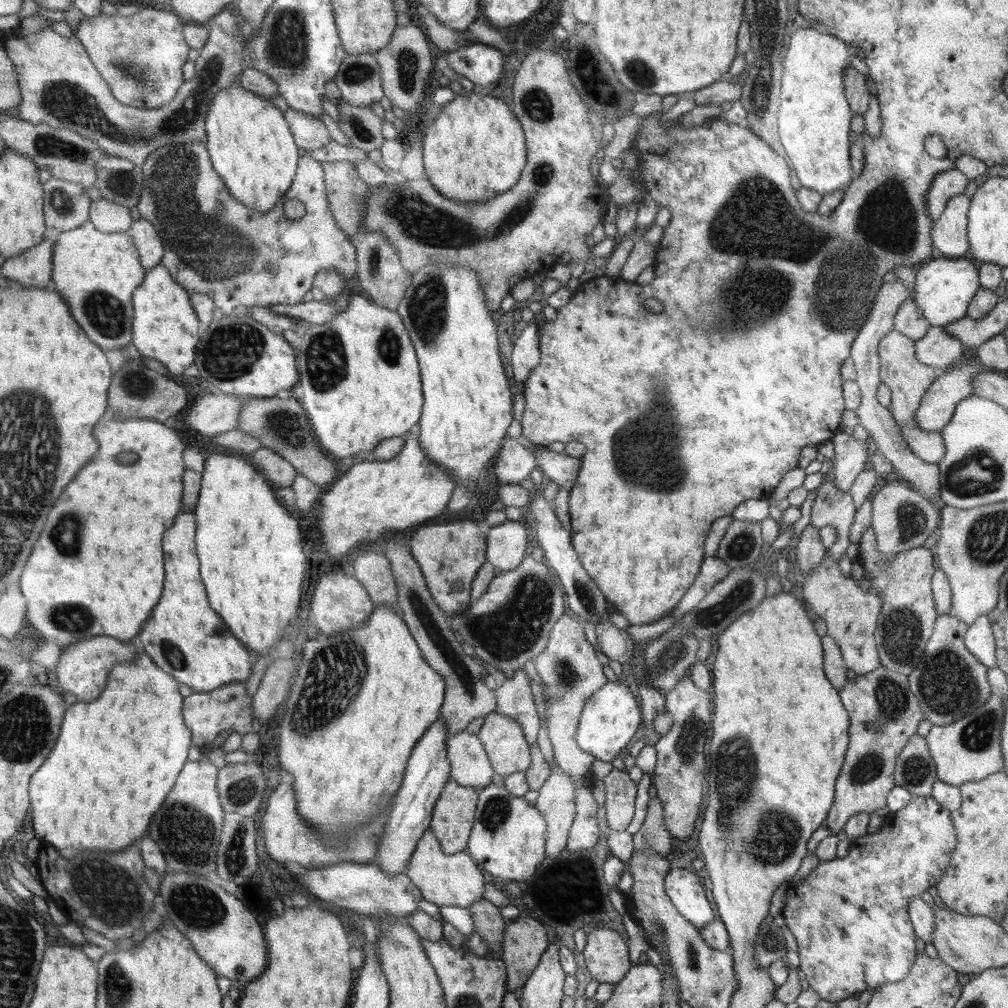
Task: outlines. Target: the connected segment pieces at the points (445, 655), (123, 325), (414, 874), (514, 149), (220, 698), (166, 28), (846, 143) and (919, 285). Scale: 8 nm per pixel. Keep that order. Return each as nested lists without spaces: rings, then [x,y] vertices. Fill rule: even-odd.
[[[386,538],[385,542],[383,553],[391,562],[391,571],[397,588],[398,610],[426,662],[444,679],[445,697],[440,714],[449,736],[455,735],[464,731],[474,718],[485,717],[496,710],[497,700],[494,691],[485,683],[485,667],[477,664],[474,657],[468,656],[463,651],[462,643],[454,637],[448,617],[434,602],[421,568],[412,554],[406,550],[403,538],[397,542]]]
[[[90,220],[82,226],[61,232],[54,243],[51,278],[53,288],[65,299],[74,320],[102,350],[120,349],[132,340],[133,293],[146,276],[139,252],[129,233],[100,232]]]
[[[430,827],[424,831],[422,838],[418,840],[405,874],[416,885],[416,888],[421,890],[422,896],[426,900],[439,907],[469,908],[483,898],[485,882],[480,867],[466,851],[460,851],[453,855],[442,852],[439,840]]]
[[[472,93],[455,97],[444,105],[444,110],[425,129],[423,163],[429,181],[442,196],[458,202],[484,202],[510,190],[519,180],[526,164],[526,142],[519,120],[510,112],[508,105],[492,95]]]
[[[230,683],[205,693],[193,693],[183,698],[182,716],[191,730],[191,742],[198,748],[214,747],[220,734],[238,732],[241,735],[255,730],[255,719],[251,709],[253,700],[246,695],[245,683]]]
[[[142,4],[134,15],[84,17],[76,31],[89,59],[108,84],[116,100],[139,109],[166,107],[176,98],[185,82],[182,68],[188,60],[189,47],[183,36],[184,23],[171,10]]]
[[[803,26],[787,39],[784,72],[781,78],[781,95],[778,113],[778,136],[802,187],[814,189],[822,196],[844,190],[853,179],[850,160],[850,130],[853,114],[845,97],[844,71],[851,66],[854,51],[842,39],[825,33],[819,28]]]
[[[943,256],[931,259],[918,270],[915,274],[912,297],[930,326],[945,327],[966,317],[969,302],[980,288],[979,272],[974,263],[966,259]]]

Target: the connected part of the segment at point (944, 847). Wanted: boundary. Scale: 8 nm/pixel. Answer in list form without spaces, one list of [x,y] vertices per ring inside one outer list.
[[[912,795],[911,801],[904,808],[890,811],[884,817],[879,832],[873,834],[867,833],[865,836],[852,839],[848,854],[844,858],[836,857],[832,860],[820,860],[818,867],[802,879],[802,883],[790,884],[789,888],[786,889],[786,904],[780,914],[786,922],[785,927],[788,927],[792,931],[796,939],[798,956],[800,958],[799,970],[806,975],[805,980],[808,981],[810,988],[820,996],[821,1000],[837,1004],[844,999],[858,997],[859,994],[866,990],[875,992],[876,988],[882,984],[896,983],[906,978],[918,953],[915,943],[917,936],[909,917],[908,903],[911,898],[921,896],[930,886],[936,886],[942,878],[947,865],[950,864],[951,856],[955,851],[957,843],[957,832],[955,831],[950,813],[941,804],[938,804],[938,801],[934,800],[932,795]]]

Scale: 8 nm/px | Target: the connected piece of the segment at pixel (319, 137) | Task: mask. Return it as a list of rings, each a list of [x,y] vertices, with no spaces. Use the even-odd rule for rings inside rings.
[[[291,108],[284,112],[286,122],[289,124],[294,141],[300,149],[307,152],[324,148],[332,141],[326,125],[313,114],[298,112]]]

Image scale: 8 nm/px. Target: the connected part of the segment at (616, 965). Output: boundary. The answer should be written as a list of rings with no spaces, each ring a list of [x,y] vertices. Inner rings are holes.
[[[606,926],[600,929],[593,927],[587,935],[583,954],[593,980],[616,985],[629,972],[631,962],[623,937]]]

